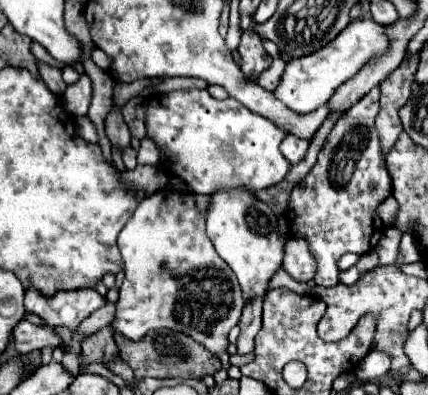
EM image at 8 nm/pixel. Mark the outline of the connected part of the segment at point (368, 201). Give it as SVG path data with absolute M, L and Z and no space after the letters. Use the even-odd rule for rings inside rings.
M372 88L348 114L340 116L318 154L316 166L290 194L286 212L288 226L292 235L308 241L312 256L318 262L314 280L320 286L338 284L338 258L347 253L366 254L372 250L372 242L380 238L382 222L376 208L392 196L392 180L380 150L380 136L374 128L378 110L380 88ZM370 182L376 182L378 188L370 190Z

